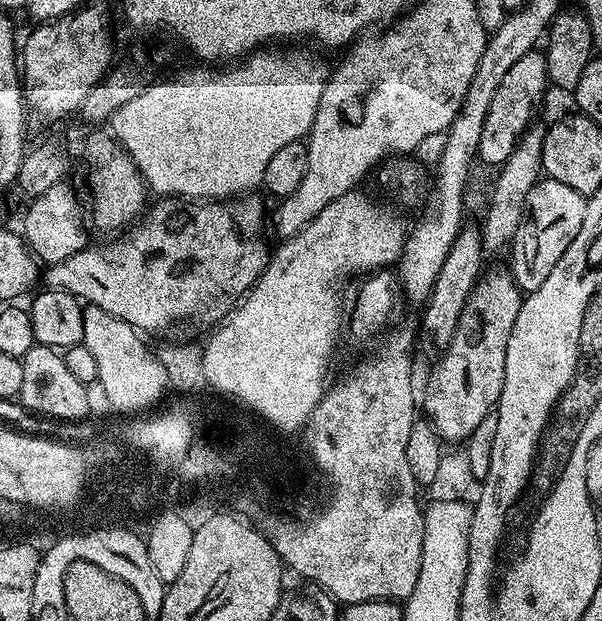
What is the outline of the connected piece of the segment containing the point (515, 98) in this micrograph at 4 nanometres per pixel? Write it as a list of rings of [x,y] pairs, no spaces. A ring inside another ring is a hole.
[[[535,50],[524,54],[508,74],[504,74],[504,82],[500,82],[500,90],[496,90],[496,98],[492,98],[492,106],[488,106],[488,118],[484,122],[484,132],[480,134],[480,146],[477,159],[486,164],[501,166],[514,148],[518,140],[526,133],[534,119],[534,107],[542,100],[548,89],[546,79],[546,57]]]

